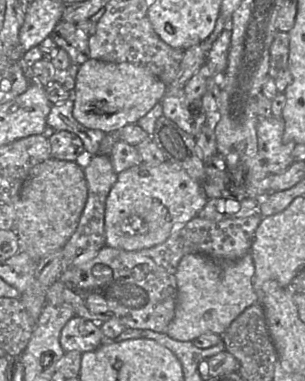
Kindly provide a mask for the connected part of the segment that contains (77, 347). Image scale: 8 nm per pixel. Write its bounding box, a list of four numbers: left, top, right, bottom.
[59,316,104,353]

